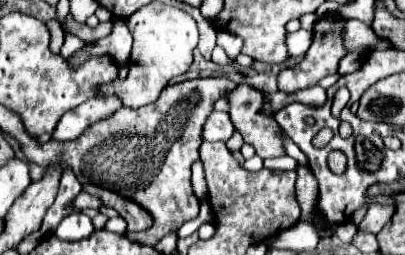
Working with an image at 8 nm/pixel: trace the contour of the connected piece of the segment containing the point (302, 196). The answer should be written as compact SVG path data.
M298 166L296 172L298 172L296 198L302 208L300 220L306 224L312 224L316 230L320 230L320 238L332 236L338 226L330 224L318 210L318 180L314 178L314 174L308 166Z

